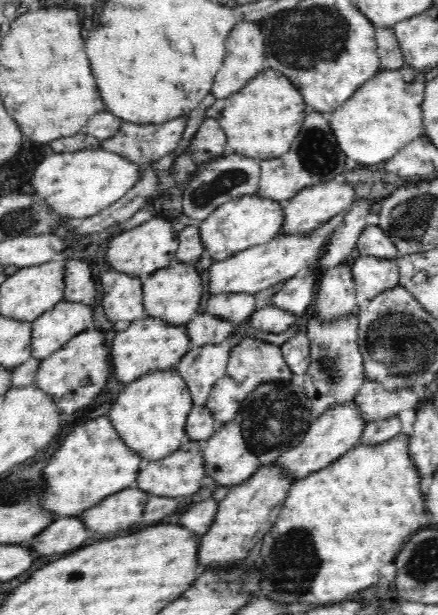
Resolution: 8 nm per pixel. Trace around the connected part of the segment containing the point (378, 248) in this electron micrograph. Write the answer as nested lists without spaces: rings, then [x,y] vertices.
[[[367,225],[358,238],[356,255],[394,260],[397,258],[398,250],[379,225]]]

